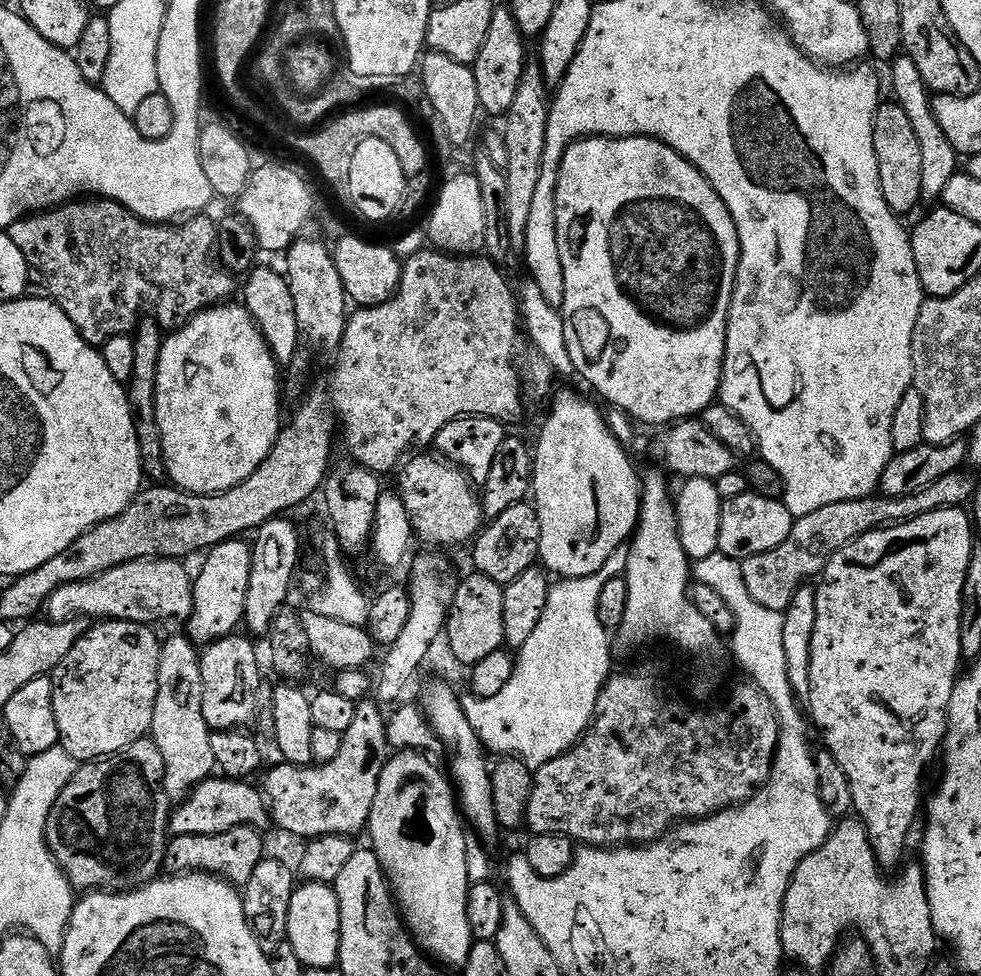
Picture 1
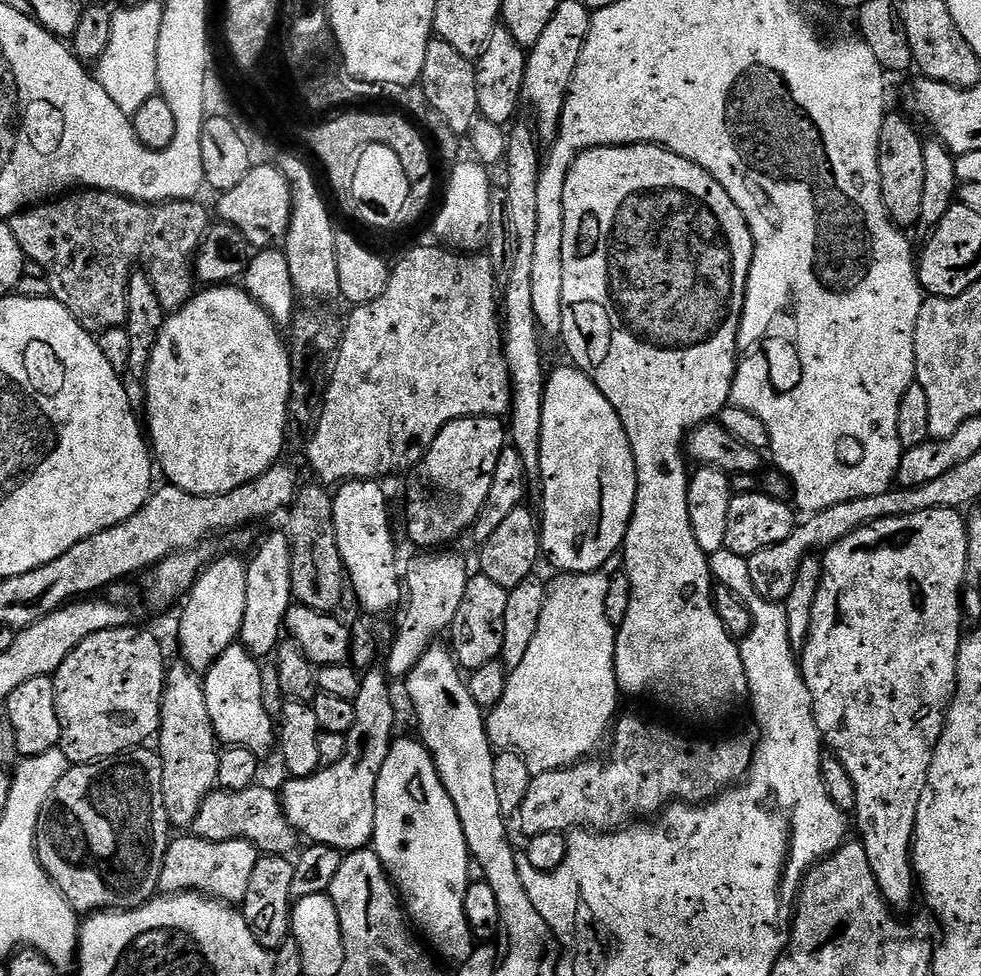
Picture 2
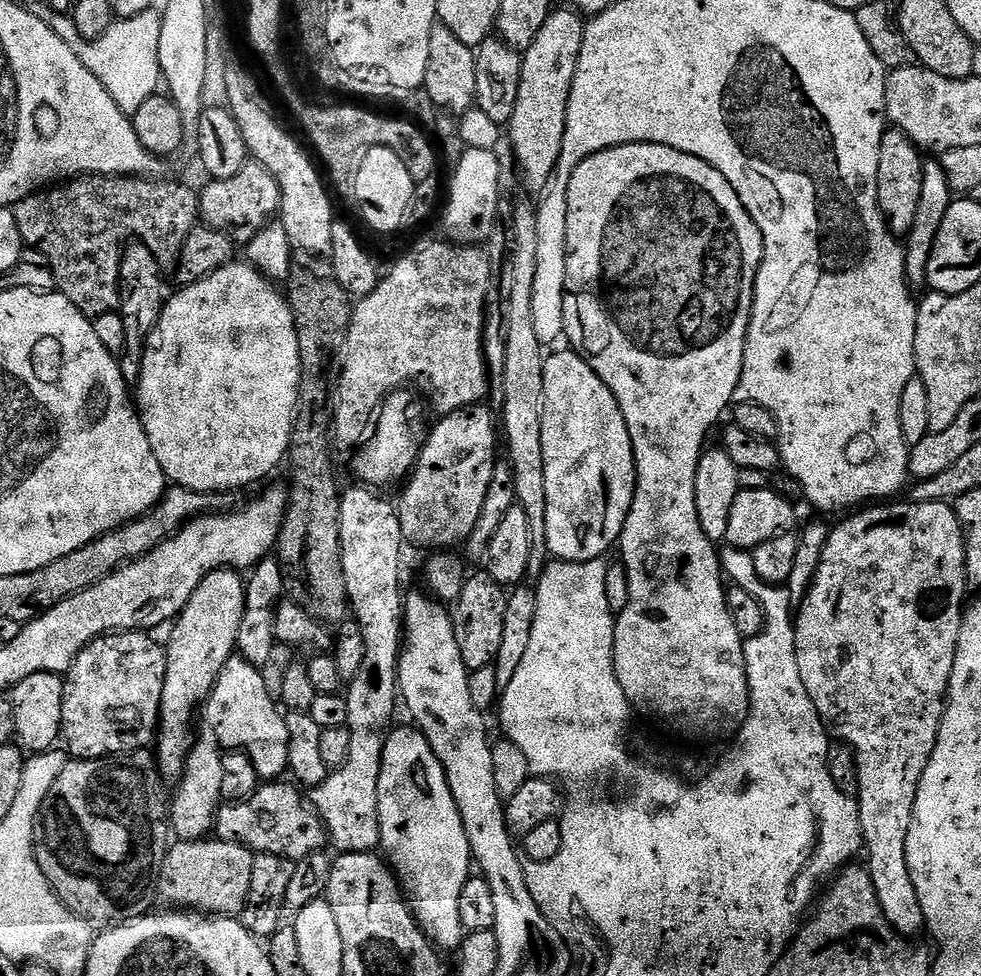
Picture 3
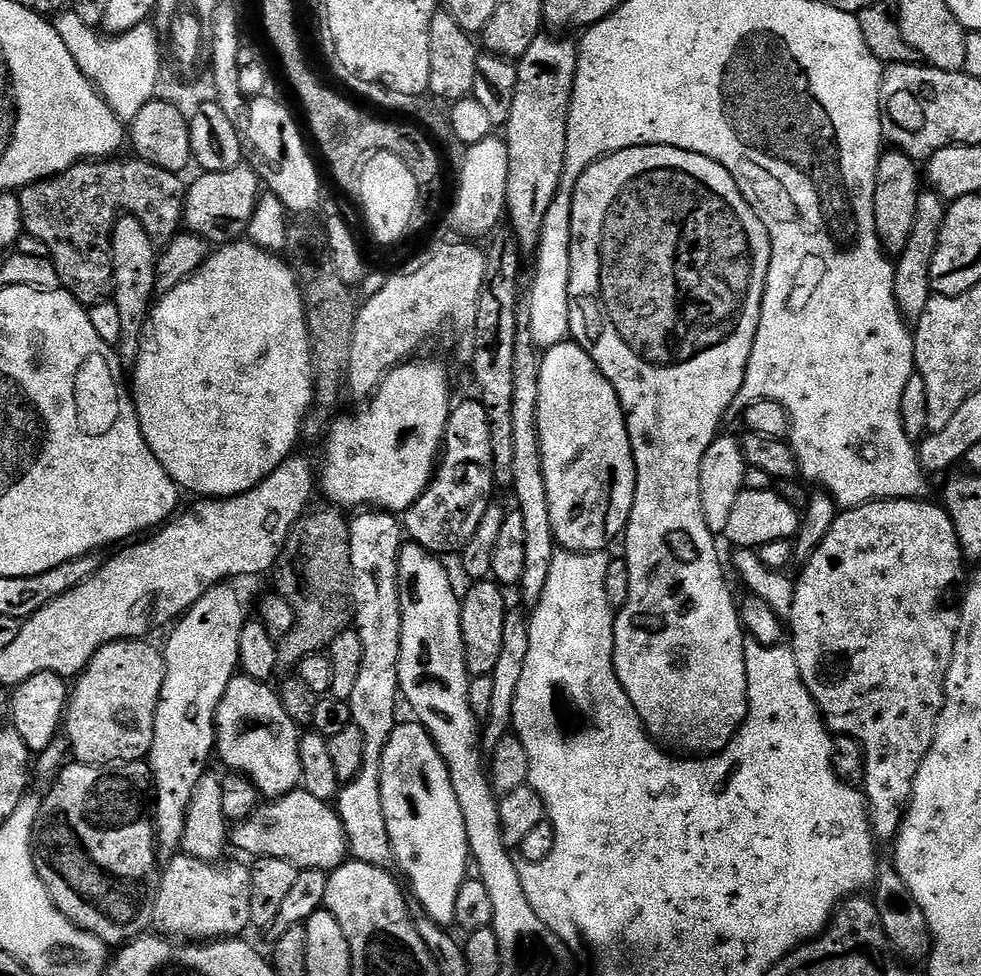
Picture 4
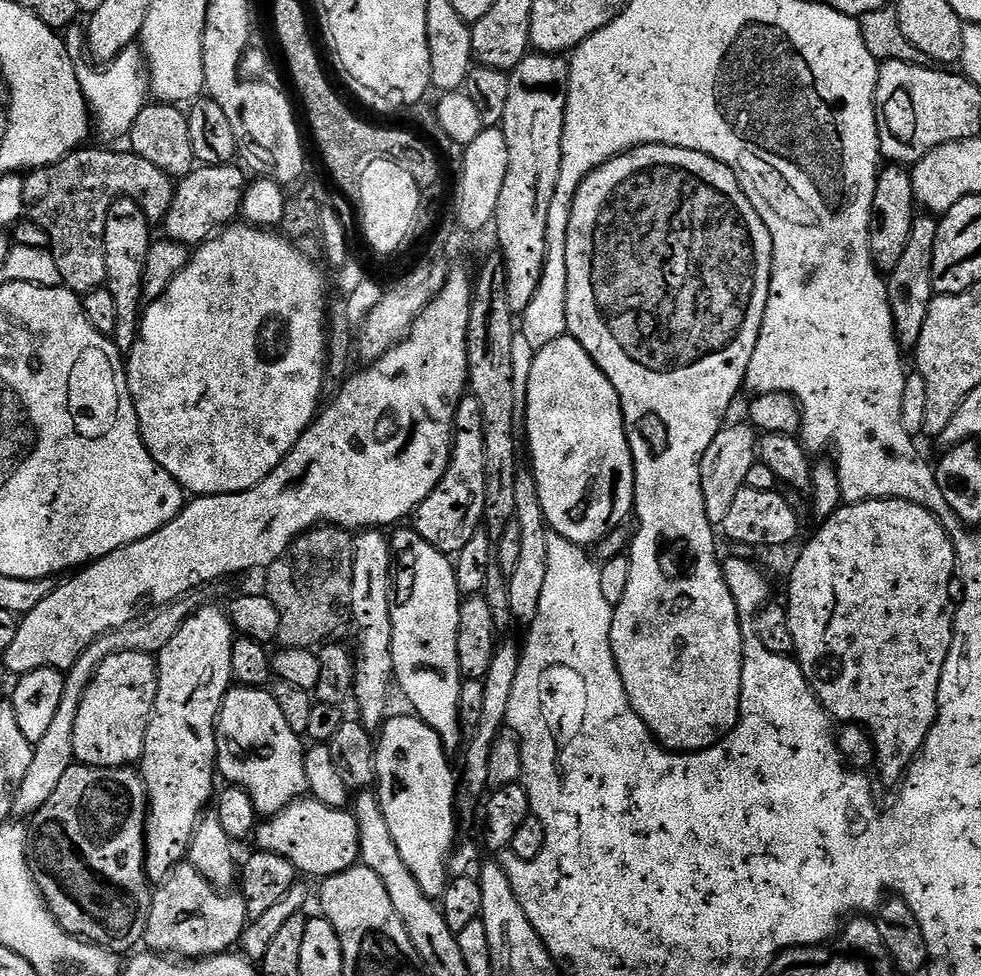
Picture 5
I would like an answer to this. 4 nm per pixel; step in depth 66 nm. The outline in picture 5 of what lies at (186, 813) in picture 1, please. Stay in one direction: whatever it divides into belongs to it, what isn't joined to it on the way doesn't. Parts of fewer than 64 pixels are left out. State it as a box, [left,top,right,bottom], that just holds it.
[254,798,360,878]

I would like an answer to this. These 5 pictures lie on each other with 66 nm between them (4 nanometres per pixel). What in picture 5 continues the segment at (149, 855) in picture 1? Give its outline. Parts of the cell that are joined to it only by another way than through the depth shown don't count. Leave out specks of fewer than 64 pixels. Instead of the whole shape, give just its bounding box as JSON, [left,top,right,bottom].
[28,762,154,954]

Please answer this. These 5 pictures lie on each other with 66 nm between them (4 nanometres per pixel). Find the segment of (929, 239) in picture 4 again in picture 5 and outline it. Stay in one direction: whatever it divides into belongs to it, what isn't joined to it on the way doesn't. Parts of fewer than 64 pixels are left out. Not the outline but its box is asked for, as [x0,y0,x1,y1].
[886,215,939,350]

